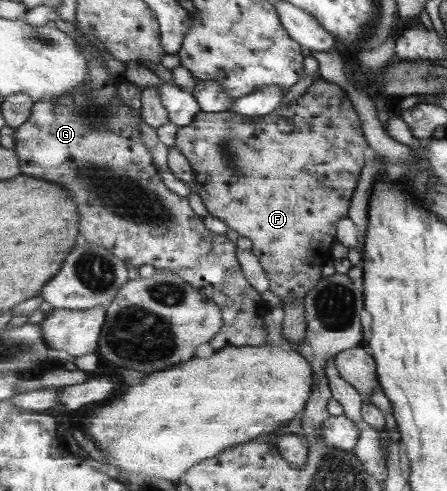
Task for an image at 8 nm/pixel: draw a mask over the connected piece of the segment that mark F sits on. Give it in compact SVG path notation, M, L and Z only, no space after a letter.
M316 80L298 99L287 104L281 104L268 115L251 118L234 110L221 111L220 113L208 113L202 110L196 119L189 125L179 128L175 145L188 159L197 173L200 186L199 194L209 209L212 216L225 222L229 228L237 231L240 236L248 237L253 241L254 255L262 262L263 268L270 276L270 291L277 296L281 303L294 303L305 300L306 296L316 288L323 279L322 269L324 265L334 264L335 259L330 255L330 249L337 241L339 221L349 217L352 198L361 178L363 167L370 155L369 141L363 130L361 117L358 117L354 104L348 99L348 95L338 85L328 83L325 80Z

